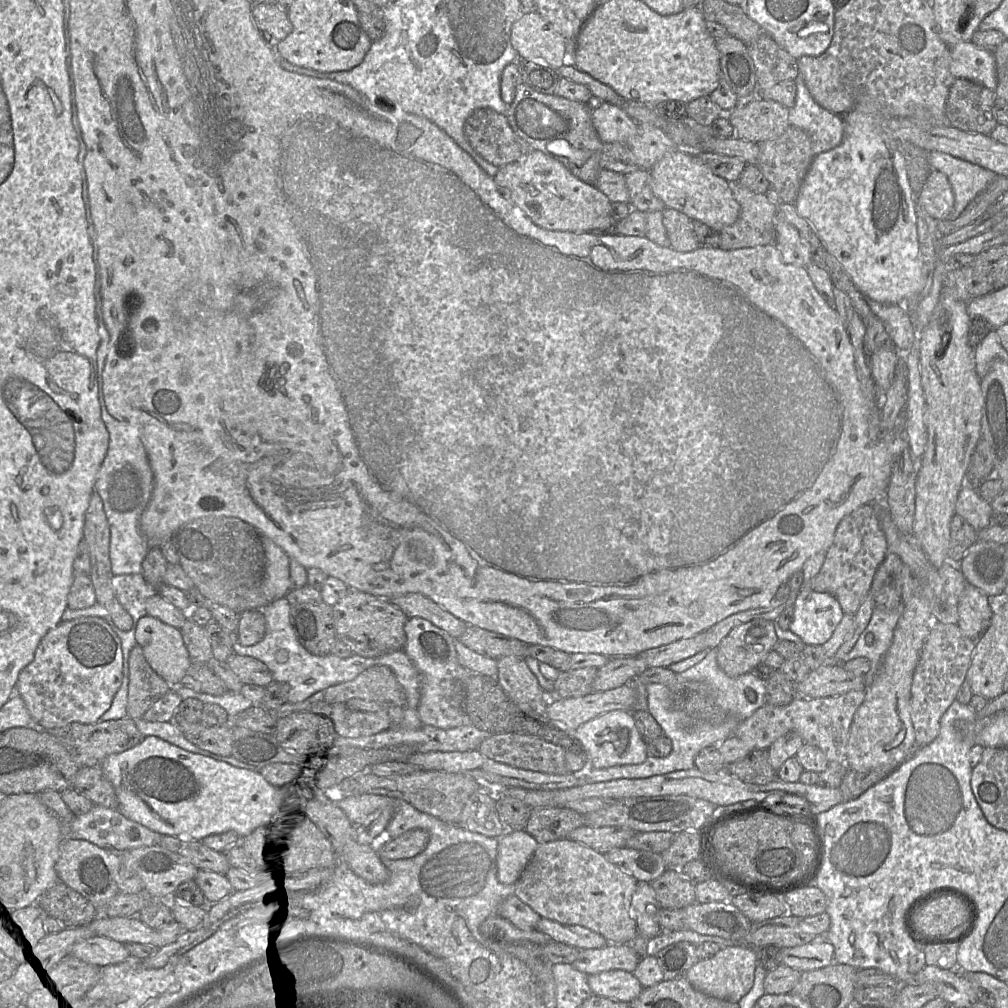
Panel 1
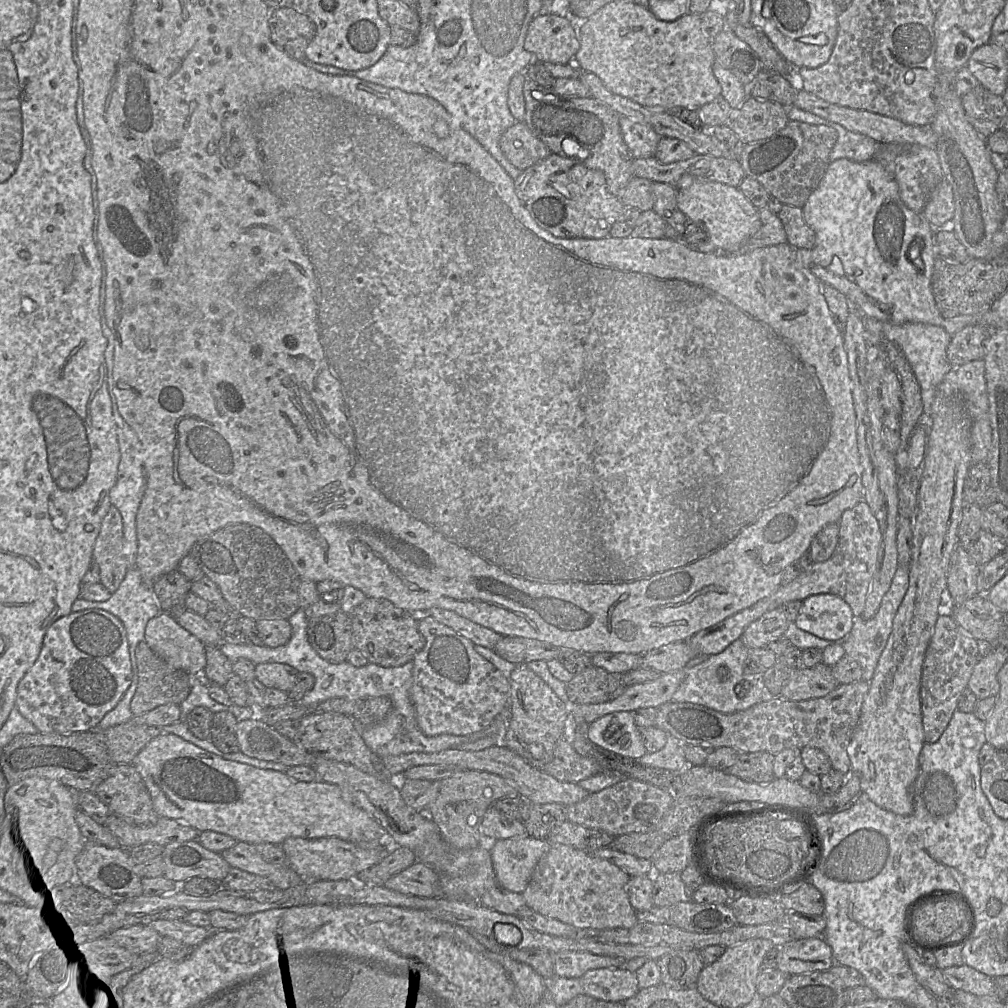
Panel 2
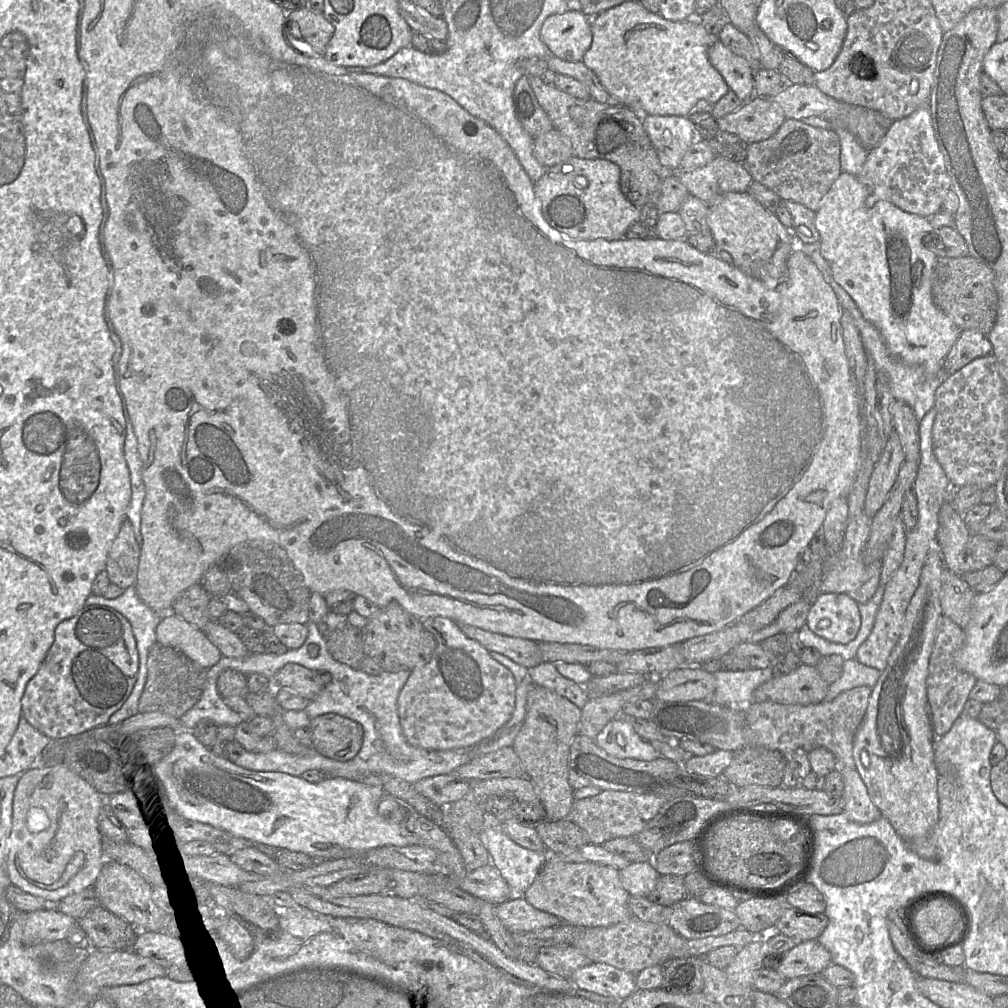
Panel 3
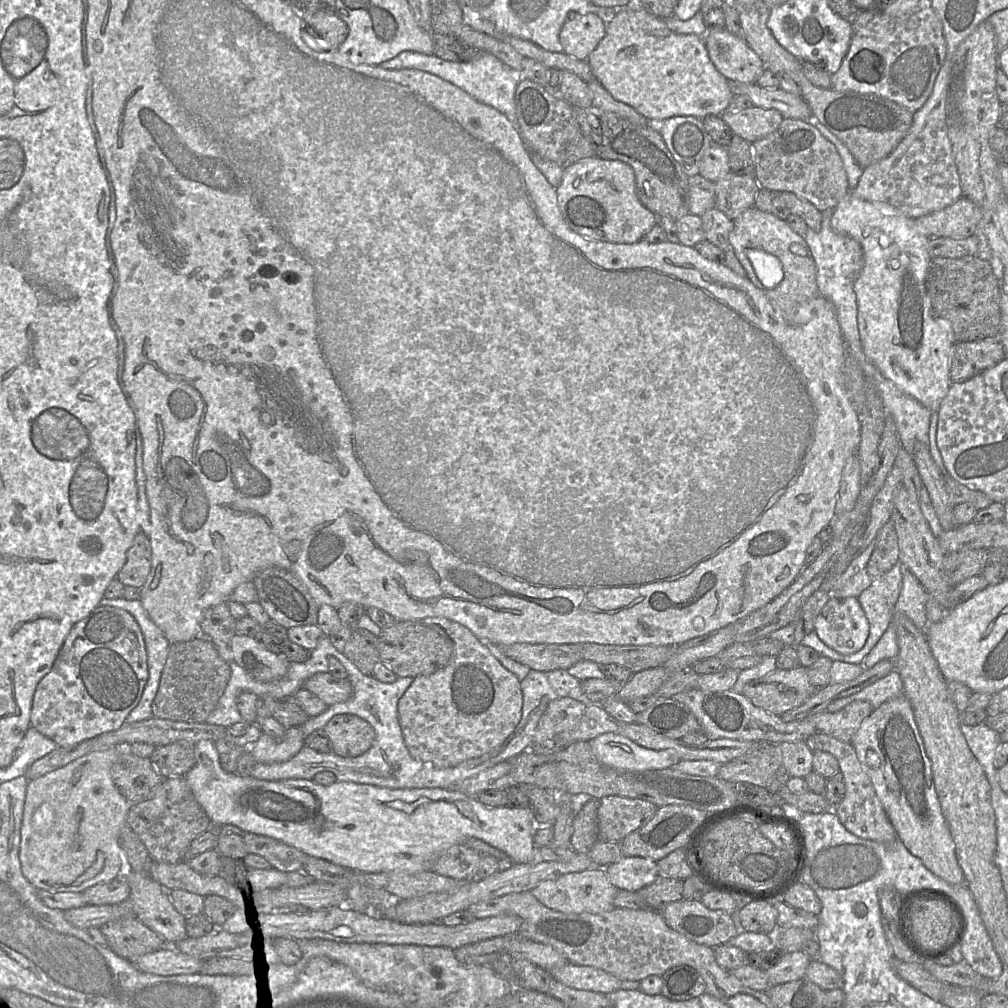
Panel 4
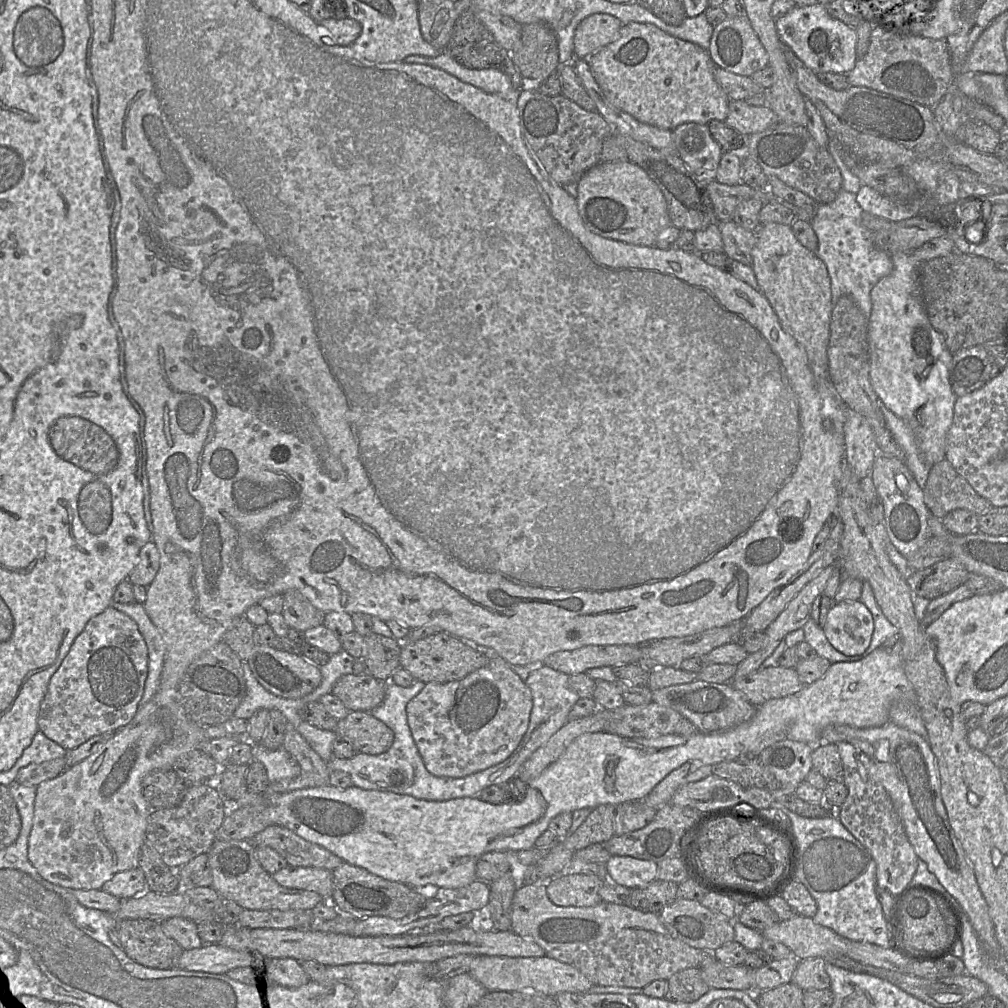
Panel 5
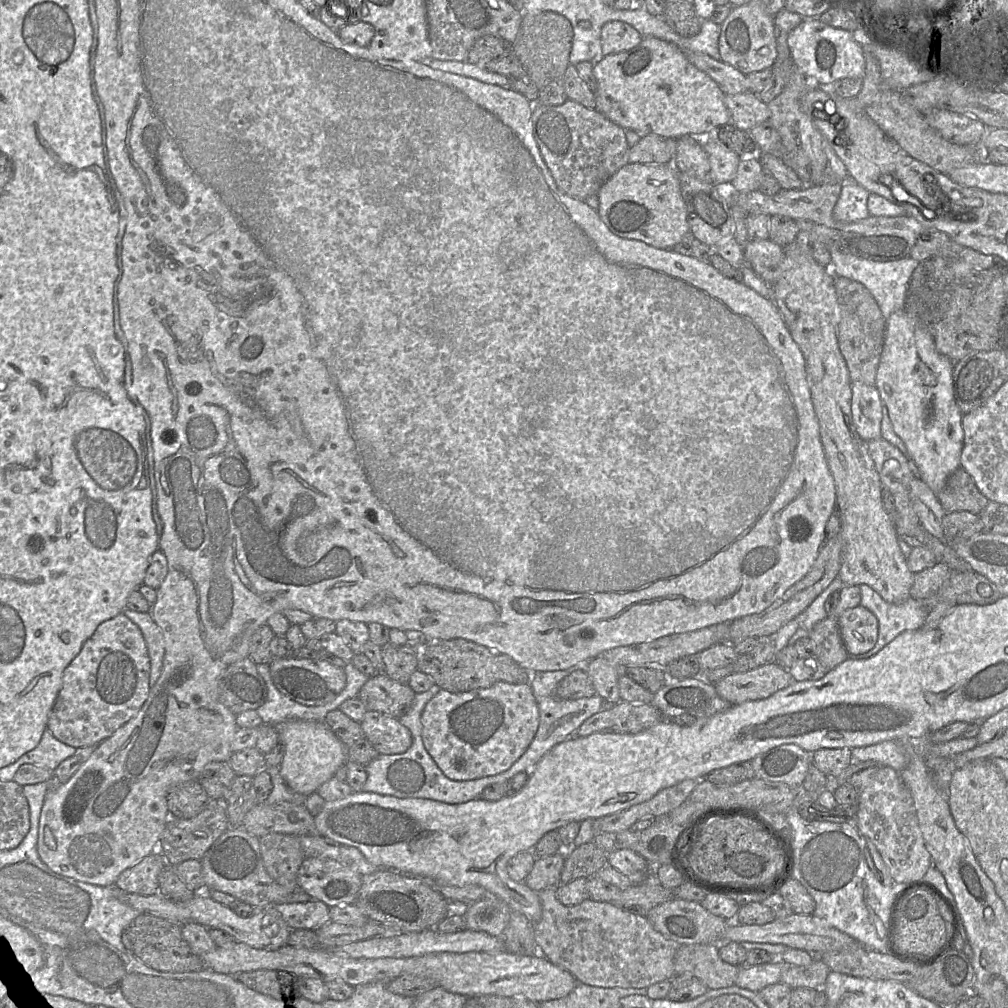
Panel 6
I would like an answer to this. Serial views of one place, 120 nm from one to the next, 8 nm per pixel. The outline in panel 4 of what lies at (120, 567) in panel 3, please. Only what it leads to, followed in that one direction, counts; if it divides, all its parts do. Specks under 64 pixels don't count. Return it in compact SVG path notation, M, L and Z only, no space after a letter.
M138 533L127 551L124 566L117 574L117 579L125 586L141 588L151 570L152 550L149 535Z

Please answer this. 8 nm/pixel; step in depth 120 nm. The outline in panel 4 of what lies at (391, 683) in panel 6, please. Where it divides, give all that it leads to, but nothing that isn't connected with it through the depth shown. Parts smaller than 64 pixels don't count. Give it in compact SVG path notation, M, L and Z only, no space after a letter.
M317 673L311 676L302 688L316 695L328 706L346 702L353 694L352 685L347 679L338 679L330 673Z

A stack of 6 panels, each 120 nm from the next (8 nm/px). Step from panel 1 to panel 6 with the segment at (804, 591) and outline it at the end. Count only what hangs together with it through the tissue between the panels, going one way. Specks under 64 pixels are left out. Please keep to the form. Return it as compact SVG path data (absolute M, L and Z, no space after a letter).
M860 604L842 612L837 620L849 656L867 653L875 646L879 623L872 611Z

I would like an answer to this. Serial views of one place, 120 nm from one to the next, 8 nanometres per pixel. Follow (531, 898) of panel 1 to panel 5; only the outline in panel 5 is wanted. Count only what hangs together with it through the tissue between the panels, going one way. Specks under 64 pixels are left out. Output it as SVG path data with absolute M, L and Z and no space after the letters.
M582 873L558 875L547 884L547 895L557 906L590 907L602 901L599 889L604 879Z

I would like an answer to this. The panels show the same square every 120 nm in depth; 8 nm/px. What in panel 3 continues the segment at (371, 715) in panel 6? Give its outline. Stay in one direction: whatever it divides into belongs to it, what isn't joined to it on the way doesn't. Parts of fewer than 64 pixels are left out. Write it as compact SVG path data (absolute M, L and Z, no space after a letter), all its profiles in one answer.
M323 714L310 720L312 747L321 755L336 761L356 757L363 743L362 726L338 714Z

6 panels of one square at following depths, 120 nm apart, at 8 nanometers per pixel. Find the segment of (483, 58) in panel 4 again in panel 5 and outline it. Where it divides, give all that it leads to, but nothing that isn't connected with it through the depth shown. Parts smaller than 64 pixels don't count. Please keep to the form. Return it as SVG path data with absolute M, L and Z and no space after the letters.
M441 52L436 57L410 55L404 59L404 62L442 69L460 81L471 84L486 93L517 102L519 90L513 87L507 75L497 69L468 69L457 63L447 52Z

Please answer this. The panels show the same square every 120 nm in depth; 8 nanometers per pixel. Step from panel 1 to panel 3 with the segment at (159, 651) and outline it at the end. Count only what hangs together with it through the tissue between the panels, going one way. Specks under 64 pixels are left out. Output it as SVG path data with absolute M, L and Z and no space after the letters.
M174 613L163 615L156 628L157 643L185 654L202 668L209 669L222 658L205 633Z

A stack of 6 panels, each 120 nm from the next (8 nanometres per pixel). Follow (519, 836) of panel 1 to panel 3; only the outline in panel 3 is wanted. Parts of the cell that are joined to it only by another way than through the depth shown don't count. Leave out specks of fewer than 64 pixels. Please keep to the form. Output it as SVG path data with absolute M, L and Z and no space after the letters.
M491 813L485 814L484 825L480 839L490 855L490 864L493 865L505 879L513 895L523 895L531 885L544 864L549 859L547 851L534 851L522 847L513 841L502 829L501 817Z

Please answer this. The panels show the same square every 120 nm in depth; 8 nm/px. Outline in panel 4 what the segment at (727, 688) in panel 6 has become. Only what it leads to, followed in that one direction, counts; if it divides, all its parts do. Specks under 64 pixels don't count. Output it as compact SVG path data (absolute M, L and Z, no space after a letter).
M799 665L788 670L776 668L773 672L748 682L741 694L756 707L781 716L803 704L814 692L807 668Z

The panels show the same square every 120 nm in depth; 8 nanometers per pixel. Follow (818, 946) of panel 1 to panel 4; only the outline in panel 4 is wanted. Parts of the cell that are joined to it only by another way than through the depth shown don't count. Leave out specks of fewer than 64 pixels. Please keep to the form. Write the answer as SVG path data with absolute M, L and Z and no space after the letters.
M804 951L784 952L781 960L766 970L771 986L795 981L805 977L812 958Z

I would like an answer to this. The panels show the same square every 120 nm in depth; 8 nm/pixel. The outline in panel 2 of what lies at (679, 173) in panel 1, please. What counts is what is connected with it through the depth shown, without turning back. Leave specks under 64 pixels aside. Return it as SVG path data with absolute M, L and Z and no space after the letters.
M684 176L679 180L677 204L690 222L705 228L715 251L738 253L744 242L761 227L759 209L738 187Z

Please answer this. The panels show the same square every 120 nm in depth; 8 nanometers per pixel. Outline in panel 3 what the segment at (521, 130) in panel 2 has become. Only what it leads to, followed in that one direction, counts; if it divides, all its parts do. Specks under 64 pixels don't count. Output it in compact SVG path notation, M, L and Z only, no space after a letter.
M555 129L534 138L533 154L547 168L574 156L570 139Z

